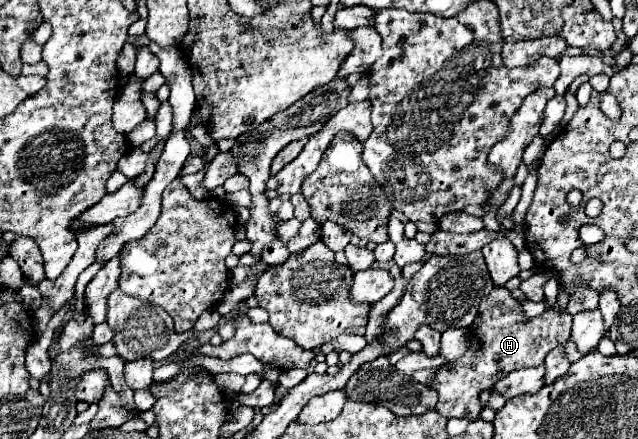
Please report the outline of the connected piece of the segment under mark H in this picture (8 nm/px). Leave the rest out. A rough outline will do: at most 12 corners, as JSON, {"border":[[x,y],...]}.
{"border":[[505,288],[481,302],[483,324],[437,370],[437,412],[479,418],[481,390],[541,366],[569,340],[571,316],[525,320]]}

